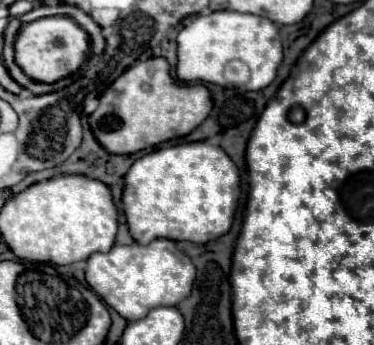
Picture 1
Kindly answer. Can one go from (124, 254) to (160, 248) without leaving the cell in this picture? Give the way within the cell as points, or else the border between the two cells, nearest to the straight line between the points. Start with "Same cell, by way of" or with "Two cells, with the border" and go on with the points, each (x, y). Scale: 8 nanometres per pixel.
Same cell, by way of (142, 251)

